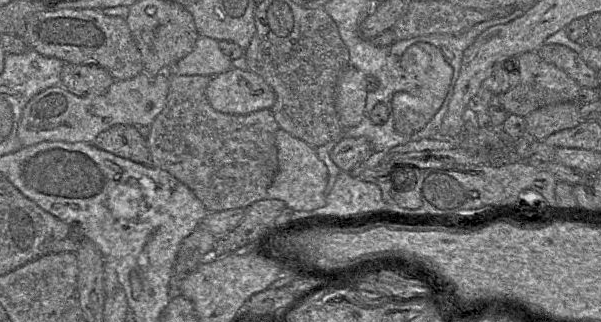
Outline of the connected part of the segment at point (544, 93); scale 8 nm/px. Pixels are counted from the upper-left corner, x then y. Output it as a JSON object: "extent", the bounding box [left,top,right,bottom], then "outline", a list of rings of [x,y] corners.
{"extent":[494,52,581,117],"outline":[[[525,52],[517,57],[518,83],[508,91],[494,96],[494,102],[501,105],[508,114],[525,117],[532,111],[555,103],[577,102],[581,87],[564,71],[544,61],[537,52]]]}

